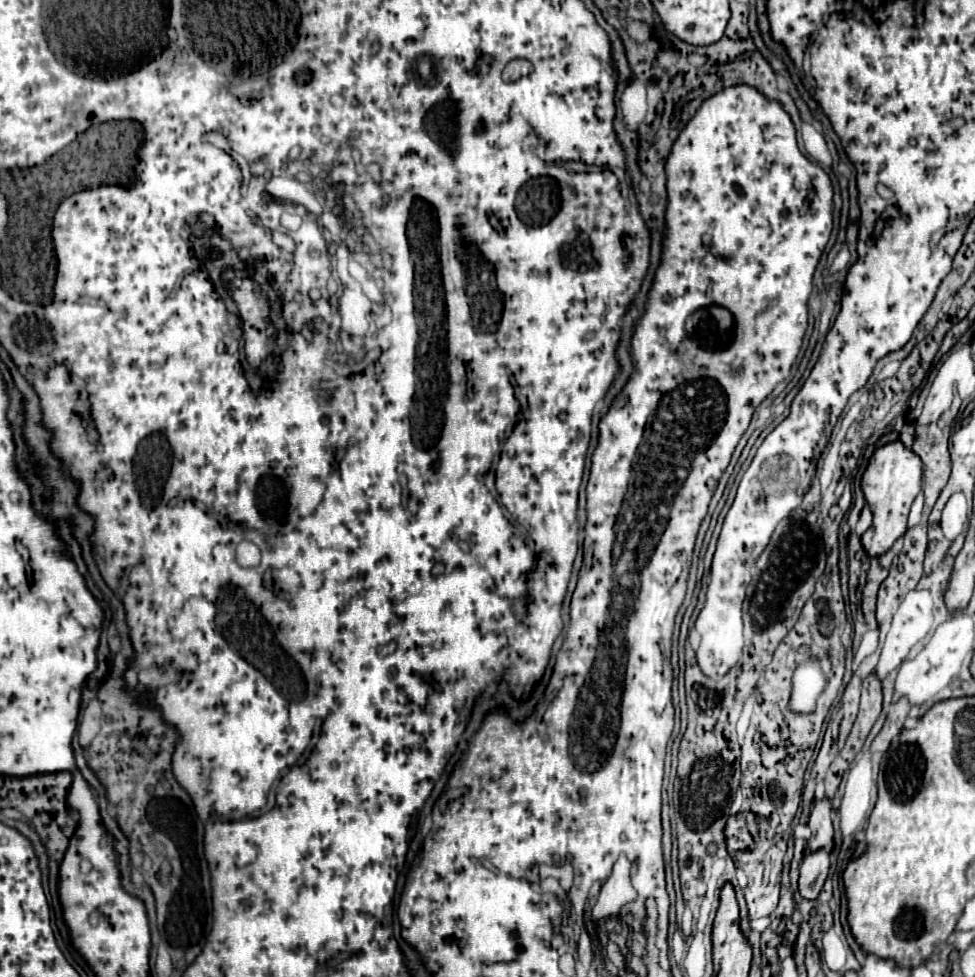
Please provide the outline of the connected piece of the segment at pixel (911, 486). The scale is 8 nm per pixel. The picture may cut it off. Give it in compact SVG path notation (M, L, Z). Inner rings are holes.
M901 441L877 449L875 455L871 457L869 467L861 481L861 489L873 513L871 527L861 535L861 545L869 557L879 557L887 553L891 545L905 535L909 509L921 491L921 465L923 465L921 459L913 451L905 449Z

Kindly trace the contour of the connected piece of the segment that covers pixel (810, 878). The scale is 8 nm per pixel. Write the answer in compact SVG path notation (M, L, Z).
M819 849L815 853L807 853L801 863L799 875L799 893L803 899L817 899L829 871L829 853Z

